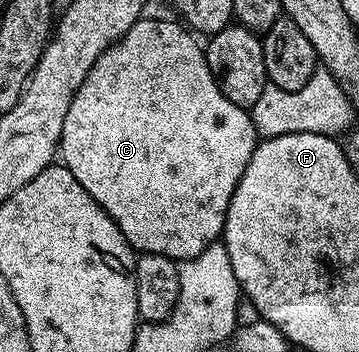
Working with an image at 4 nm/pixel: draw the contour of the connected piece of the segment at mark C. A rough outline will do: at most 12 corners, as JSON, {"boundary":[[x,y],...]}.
{"boundary":[[179,21],[102,52],[58,154],[140,254],[223,235],[254,156]]}

